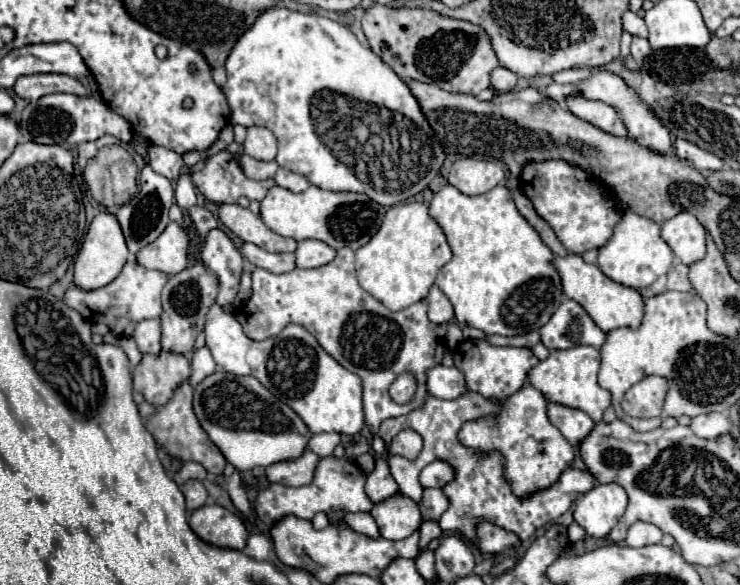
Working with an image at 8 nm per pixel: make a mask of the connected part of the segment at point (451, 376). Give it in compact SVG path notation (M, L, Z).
M434 365L428 369L426 387L430 395L440 399L454 399L466 391L462 373L458 373L456 367L444 367L444 365Z

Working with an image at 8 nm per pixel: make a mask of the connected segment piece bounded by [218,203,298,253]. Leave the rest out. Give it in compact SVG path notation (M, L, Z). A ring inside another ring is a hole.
M220 205L218 213L222 225L230 229L236 237L240 237L246 243L254 243L266 251L282 253L282 251L296 251L296 241L282 237L274 231L270 231L260 215L254 215L250 209L244 209L240 205Z

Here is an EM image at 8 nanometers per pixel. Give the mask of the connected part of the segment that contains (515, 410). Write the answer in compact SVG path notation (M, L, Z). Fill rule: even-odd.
M524 385L518 393L508 397L506 403L502 403L502 411L496 419L470 421L460 429L458 437L464 445L478 451L498 449L506 457L506 479L520 497L558 481L560 473L574 459L574 447L548 421L546 399L532 385Z

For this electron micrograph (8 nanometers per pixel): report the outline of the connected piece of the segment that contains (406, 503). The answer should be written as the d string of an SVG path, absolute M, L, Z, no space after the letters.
M396 493L396 495L388 497L386 501L376 503L372 507L370 515L378 523L380 535L386 539L392 539L392 541L404 539L414 529L420 527L418 505L402 493Z

